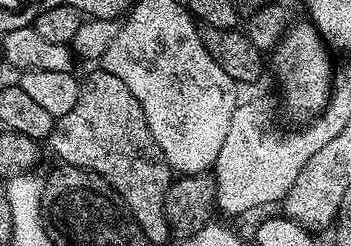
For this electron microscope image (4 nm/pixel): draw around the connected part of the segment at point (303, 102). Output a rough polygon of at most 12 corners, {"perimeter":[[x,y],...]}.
{"perimeter":[[305,19],[272,50],[285,105],[302,119],[329,101],[327,42]]}

